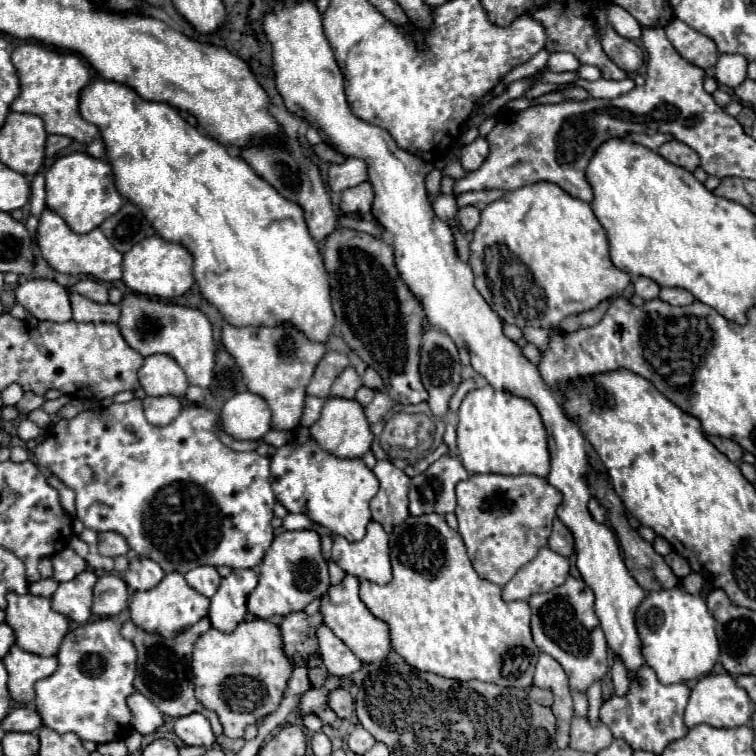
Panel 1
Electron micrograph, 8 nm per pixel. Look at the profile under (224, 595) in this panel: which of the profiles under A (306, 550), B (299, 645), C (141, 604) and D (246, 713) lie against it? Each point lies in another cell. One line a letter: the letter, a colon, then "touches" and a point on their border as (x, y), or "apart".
A: touches (252, 590)
B: apart
C: touches (209, 606)
D: touches (226, 632)

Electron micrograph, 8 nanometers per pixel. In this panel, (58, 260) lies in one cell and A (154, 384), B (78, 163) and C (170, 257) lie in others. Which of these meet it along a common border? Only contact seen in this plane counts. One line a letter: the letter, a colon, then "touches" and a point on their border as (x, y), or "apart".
A: apart
B: touches (67, 223)
C: touches (120, 266)

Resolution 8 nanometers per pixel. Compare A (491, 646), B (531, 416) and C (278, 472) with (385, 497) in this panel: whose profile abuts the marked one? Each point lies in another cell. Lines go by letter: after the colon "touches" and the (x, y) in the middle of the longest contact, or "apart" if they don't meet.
A: touches (398, 524)
B: apart
C: touches (374, 494)

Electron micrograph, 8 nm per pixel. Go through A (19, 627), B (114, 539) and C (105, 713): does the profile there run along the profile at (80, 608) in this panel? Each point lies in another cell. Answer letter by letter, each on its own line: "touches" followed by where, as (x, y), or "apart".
A: touches (59, 612)
B: apart
C: touches (84, 623)

